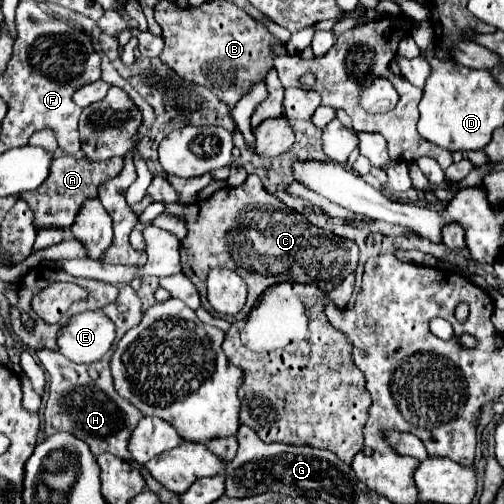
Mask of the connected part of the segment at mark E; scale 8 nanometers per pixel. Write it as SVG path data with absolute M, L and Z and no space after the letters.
M101 312L75 314L59 332L59 352L77 364L101 360L115 342L115 324Z

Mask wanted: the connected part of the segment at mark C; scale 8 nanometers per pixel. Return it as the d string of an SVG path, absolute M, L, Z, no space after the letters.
M249 174L247 182L237 188L221 188L209 200L201 200L191 206L165 203L165 211L183 216L187 222L187 236L181 242L181 266L183 274L199 290L205 310L209 308L205 298L205 278L211 268L223 266L237 270L237 274L247 282L247 302L241 312L223 316L227 322L243 320L249 308L257 302L259 294L273 284L295 280L301 284L313 284L321 290L333 290L357 268L359 246L353 240L327 232L311 224L297 210L287 208L275 194L263 188L257 174Z

